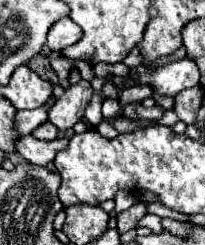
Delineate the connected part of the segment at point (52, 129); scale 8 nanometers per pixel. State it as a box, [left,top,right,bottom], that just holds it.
[34,122,58,140]

